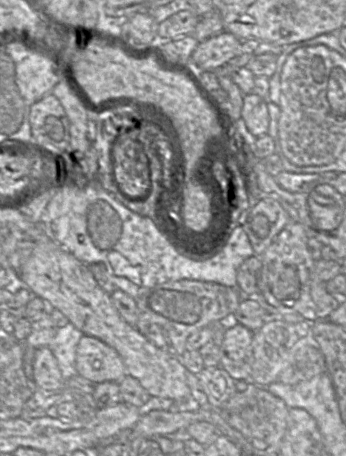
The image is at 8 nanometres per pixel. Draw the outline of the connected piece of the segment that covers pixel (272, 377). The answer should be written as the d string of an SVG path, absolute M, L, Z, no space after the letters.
M276 317L255 331L252 341L253 363L250 382L260 387L277 382L279 374L290 365L297 350L306 345L318 347L313 337L313 322L307 320L293 324Z

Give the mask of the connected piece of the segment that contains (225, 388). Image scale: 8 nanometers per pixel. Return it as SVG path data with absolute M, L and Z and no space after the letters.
M221 367L204 368L196 374L213 408L222 408L236 393L236 381Z

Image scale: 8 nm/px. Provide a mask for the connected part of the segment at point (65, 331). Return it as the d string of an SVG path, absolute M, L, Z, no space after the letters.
M72 323L59 328L48 347L57 359L62 377L65 380L77 375L76 349L84 334Z

